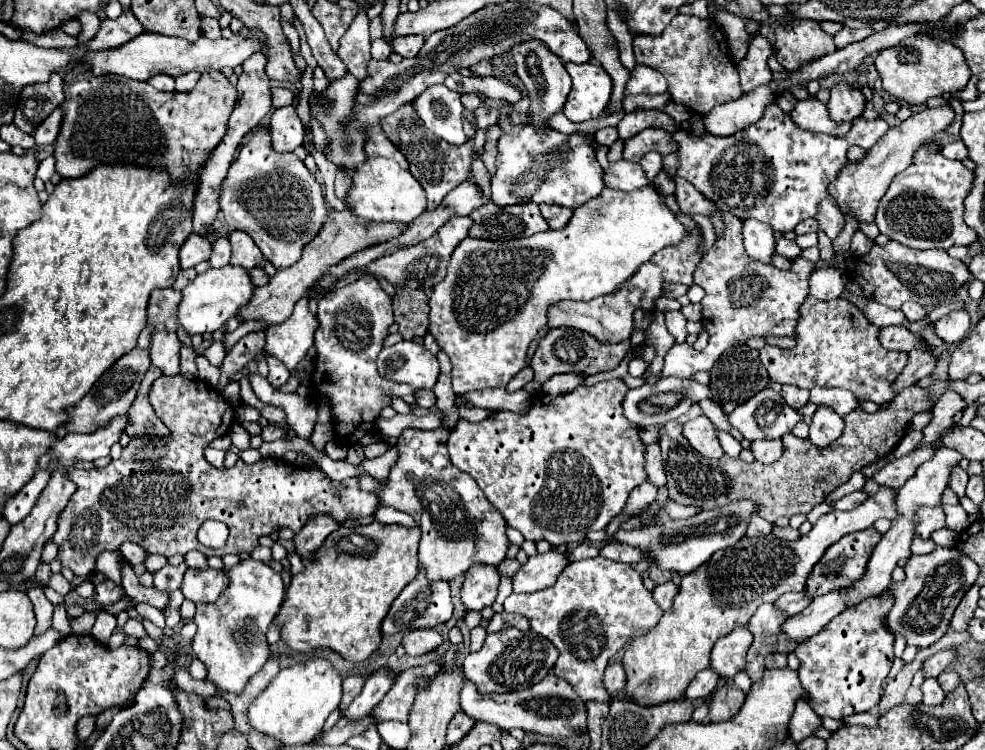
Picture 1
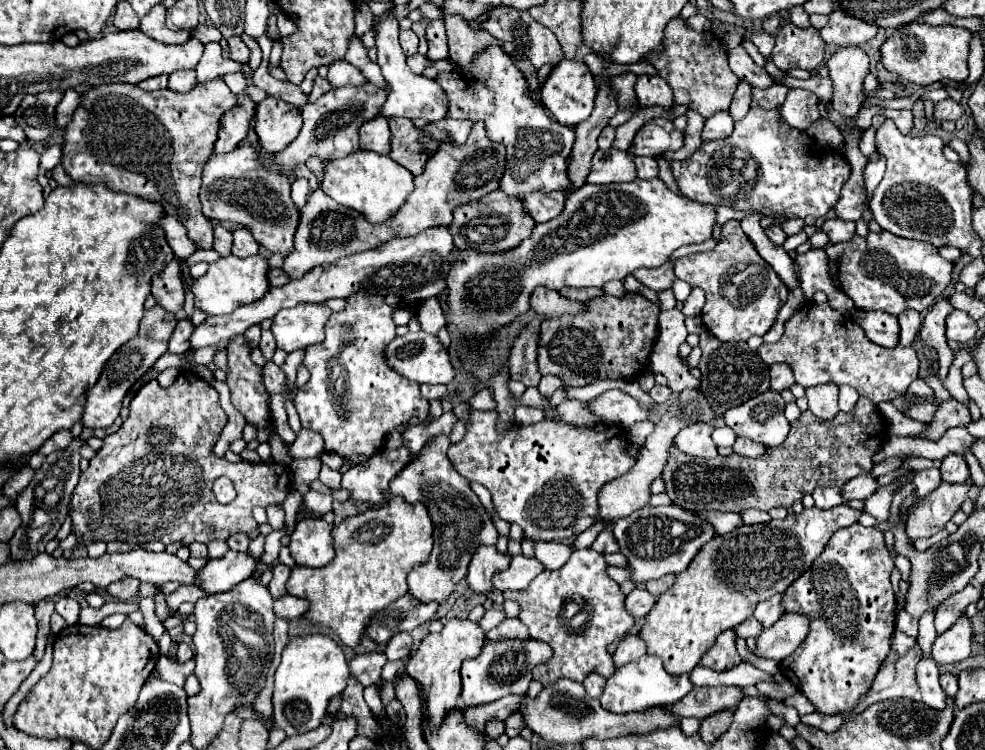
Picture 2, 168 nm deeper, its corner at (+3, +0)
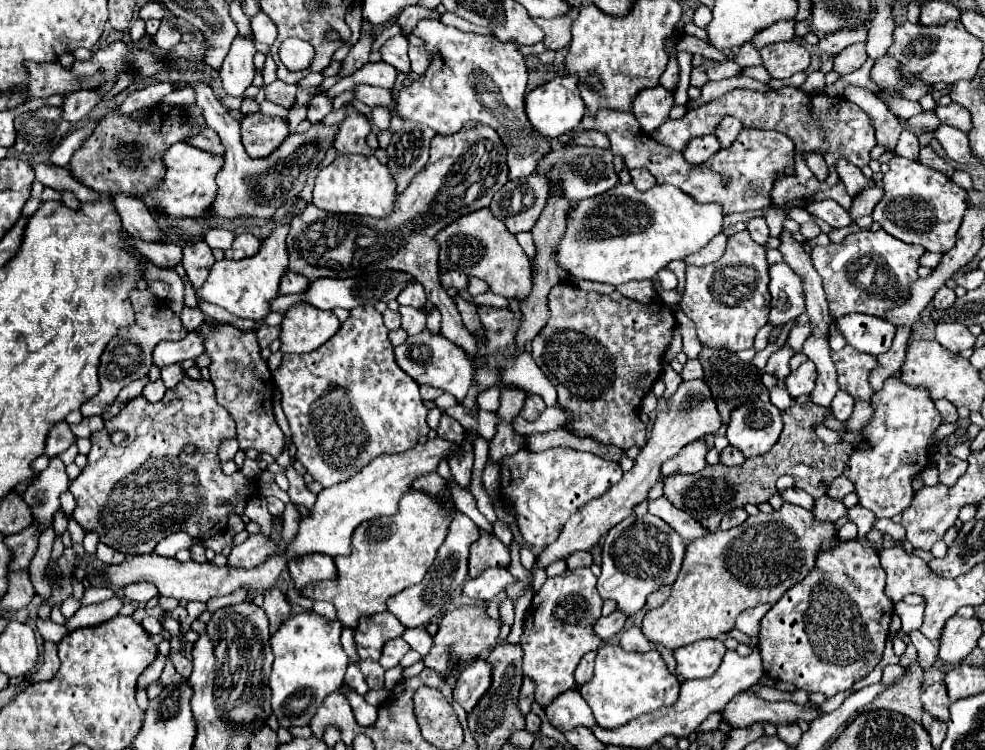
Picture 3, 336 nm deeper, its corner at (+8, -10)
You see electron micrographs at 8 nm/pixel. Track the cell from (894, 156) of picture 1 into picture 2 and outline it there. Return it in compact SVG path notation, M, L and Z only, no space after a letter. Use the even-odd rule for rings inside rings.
M950 98L934 104L934 124L936 124L936 126L940 126L940 124L946 122L946 120L956 120L956 118L960 118L962 114L964 114L962 104L958 104L958 102L950 100Z

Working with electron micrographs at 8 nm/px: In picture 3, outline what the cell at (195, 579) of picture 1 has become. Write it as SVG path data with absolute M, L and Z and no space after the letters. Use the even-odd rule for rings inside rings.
M249 534L247 540L239 546L233 546L229 554L229 566L233 568L255 568L265 562L277 550L277 542L265 534Z

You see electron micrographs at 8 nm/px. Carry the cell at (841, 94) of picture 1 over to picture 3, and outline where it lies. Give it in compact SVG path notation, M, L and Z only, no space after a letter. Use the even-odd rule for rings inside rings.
M859 42L855 46L847 46L847 50L843 50L841 54L835 56L833 70L837 70L841 76L845 76L845 74L855 72L857 68L861 68L867 58L869 56L865 52L865 42Z

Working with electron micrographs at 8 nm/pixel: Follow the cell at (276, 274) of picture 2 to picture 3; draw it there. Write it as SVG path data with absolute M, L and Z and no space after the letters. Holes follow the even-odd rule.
M287 272L283 276L281 286L279 286L279 294L301 294L303 290L307 290L309 284L311 282L307 278L303 278L303 276L295 274L295 272Z

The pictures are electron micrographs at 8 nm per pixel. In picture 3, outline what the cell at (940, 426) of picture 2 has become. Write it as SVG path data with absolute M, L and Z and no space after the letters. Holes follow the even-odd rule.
M937 400L935 406L937 406L937 410L941 412L941 416L943 416L945 422L955 422L955 420L959 418L959 416L957 416L957 408L955 408L951 402L947 402L947 400Z

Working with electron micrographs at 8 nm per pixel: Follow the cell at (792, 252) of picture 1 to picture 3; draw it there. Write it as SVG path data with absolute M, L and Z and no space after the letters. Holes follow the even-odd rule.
M753 218L753 220L749 220L749 222L747 222L747 230L749 230L751 238L753 238L757 244L761 244L761 246L767 244L769 228L767 228L767 224L765 224L763 218Z

